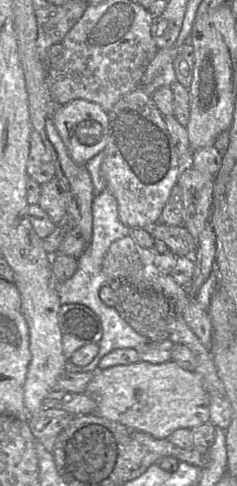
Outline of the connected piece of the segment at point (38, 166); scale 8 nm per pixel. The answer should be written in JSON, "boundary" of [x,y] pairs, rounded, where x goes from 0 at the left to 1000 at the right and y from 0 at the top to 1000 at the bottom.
{"boundary":[[[135,267],[127,276],[110,352],[118,362],[160,379],[186,379],[236,362],[215,321],[194,309],[169,276],[148,267]]]}

